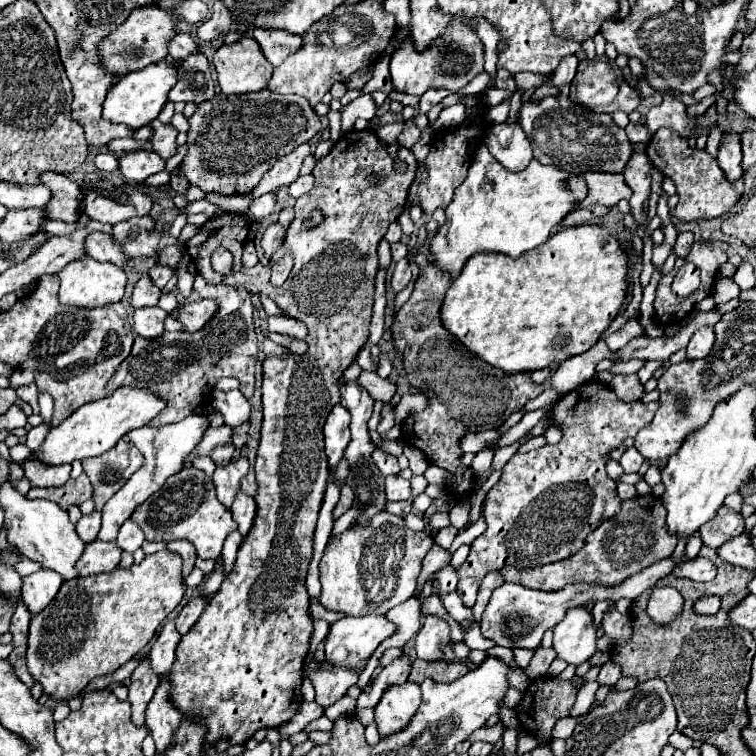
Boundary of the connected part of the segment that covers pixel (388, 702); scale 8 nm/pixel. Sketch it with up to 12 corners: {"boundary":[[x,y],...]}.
{"boundary":[[417,683],[391,685],[375,707],[379,733],[403,729],[419,705]]}

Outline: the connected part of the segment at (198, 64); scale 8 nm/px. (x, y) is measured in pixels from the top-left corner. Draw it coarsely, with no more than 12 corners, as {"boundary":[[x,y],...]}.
{"boundary":[[191,53],[179,63],[171,101],[195,101],[215,95],[209,61]]}

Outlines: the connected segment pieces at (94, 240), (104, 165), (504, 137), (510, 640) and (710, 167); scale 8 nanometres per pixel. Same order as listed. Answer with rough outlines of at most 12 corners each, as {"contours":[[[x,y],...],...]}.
{"contours":[[[101,231],[85,237],[85,251],[117,267],[129,263],[125,253]],[[99,153],[95,165],[101,171],[119,167],[113,153]],[[517,123],[495,125],[487,145],[509,171],[533,159],[531,143]],[[663,559],[615,587],[533,591],[503,583],[481,619],[501,647],[535,649],[573,605],[635,599],[675,567]],[[671,129],[645,153],[675,183],[675,217],[701,221],[735,207],[743,181]]]}

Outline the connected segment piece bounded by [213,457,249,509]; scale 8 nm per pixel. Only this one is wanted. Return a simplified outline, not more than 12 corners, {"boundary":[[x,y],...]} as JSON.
{"boundary":[[249,461],[217,467],[213,483],[217,499],[231,509]]}

